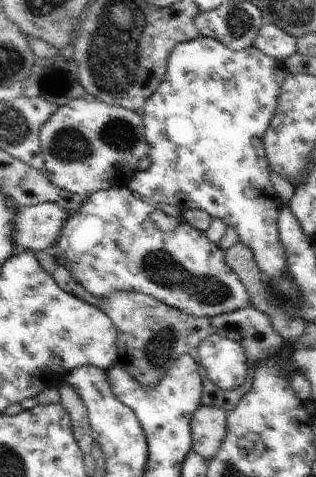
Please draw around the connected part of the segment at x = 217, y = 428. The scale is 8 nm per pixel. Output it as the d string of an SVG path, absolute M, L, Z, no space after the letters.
M200 405L190 422L191 446L198 455L208 461L218 453L226 437L226 417L222 408Z

